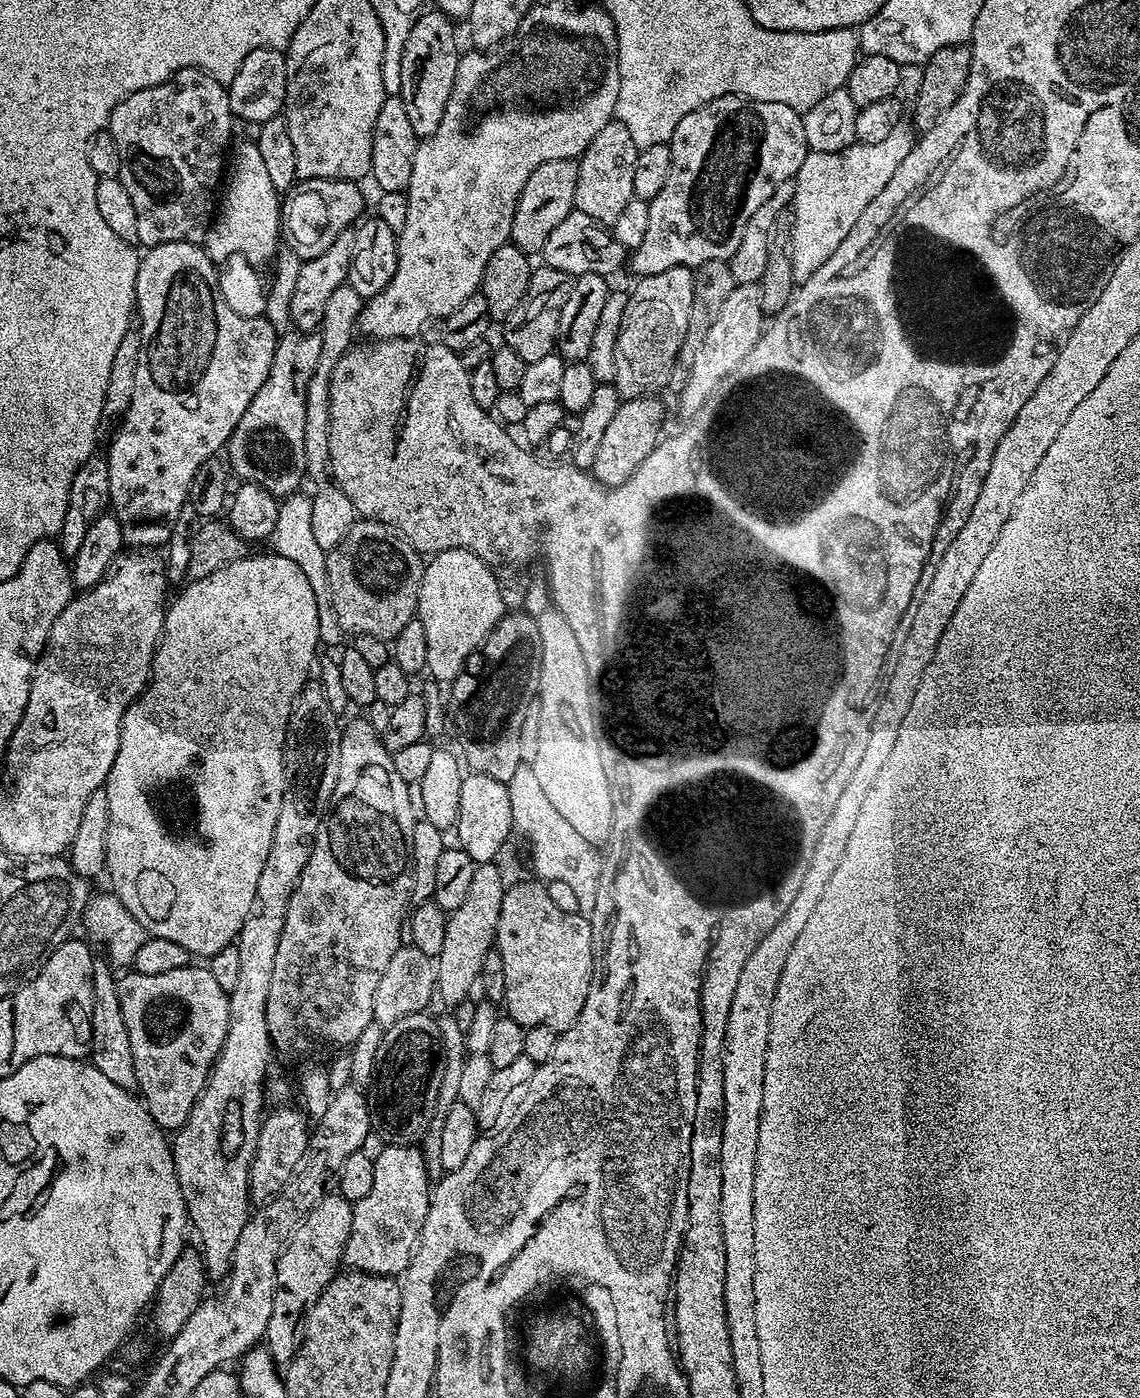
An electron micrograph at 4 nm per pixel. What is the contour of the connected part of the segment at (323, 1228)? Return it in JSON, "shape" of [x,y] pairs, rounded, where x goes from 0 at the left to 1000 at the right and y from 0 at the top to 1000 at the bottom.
{"shape":[[[285,854],[276,862],[281,863],[277,870],[291,870],[291,873],[274,873],[274,878],[266,878],[263,875],[261,876],[253,886],[256,893],[253,891],[249,893],[253,898],[247,896],[242,903],[242,918],[249,918],[249,921],[242,921],[239,929],[239,942],[235,946],[233,963],[239,971],[247,977],[252,977],[259,973],[265,958],[265,946],[269,944],[272,938],[270,933],[275,935],[284,921],[297,911],[302,895],[309,884],[310,859],[302,858],[301,855],[296,858],[291,858]]]}

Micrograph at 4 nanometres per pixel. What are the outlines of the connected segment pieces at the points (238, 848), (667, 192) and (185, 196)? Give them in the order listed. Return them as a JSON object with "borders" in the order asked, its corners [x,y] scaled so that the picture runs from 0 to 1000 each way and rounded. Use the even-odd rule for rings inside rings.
{"borders":[[[[218,397],[204,403],[197,403],[181,413],[162,417],[161,424],[151,433],[146,433],[144,451],[140,453],[137,469],[133,472],[133,483],[130,485],[129,492],[112,506],[107,514],[104,539],[100,539],[100,548],[96,548],[95,558],[89,564],[96,577],[91,624],[98,632],[97,637],[131,670],[154,674],[169,685],[185,685],[191,682],[191,680],[201,677],[212,665],[218,644],[221,644],[222,636],[226,634],[227,626],[231,624],[232,614],[235,612],[235,598],[240,597],[239,589],[242,588],[242,578],[247,577],[249,570],[249,529],[256,503],[270,489],[270,480],[277,472],[277,464],[282,463],[279,431],[268,411],[265,411],[254,399],[234,397]]],[[[651,69],[626,70],[626,73],[602,82],[595,87],[586,107],[588,127],[584,127],[584,133],[577,136],[575,141],[568,144],[570,159],[567,168],[563,170],[563,176],[553,183],[559,198],[574,197],[592,192],[610,193],[624,186],[641,186],[647,173],[651,173],[654,159],[658,159],[665,147],[679,139],[683,132],[697,127],[711,108],[703,81],[686,73],[665,73]]],[[[178,49],[156,50],[142,60],[113,66],[112,69],[98,78],[94,94],[98,95],[100,102],[104,102],[106,113],[104,127],[107,133],[111,133],[111,139],[114,139],[114,144],[118,144],[118,153],[121,156],[119,172],[126,174],[127,178],[149,173],[175,175],[182,170],[198,120],[196,108],[204,100],[204,89],[205,84],[199,62]]]]}

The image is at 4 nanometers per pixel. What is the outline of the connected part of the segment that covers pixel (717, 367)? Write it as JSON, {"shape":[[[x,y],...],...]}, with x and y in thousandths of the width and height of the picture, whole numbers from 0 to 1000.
{"shape":[[[646,203],[640,213],[637,213],[637,217],[633,218],[630,227],[626,227],[623,236],[619,236],[619,242],[616,242],[616,248],[609,256],[609,265],[605,265],[602,279],[595,282],[598,300],[609,300],[620,290],[621,285],[631,279],[632,274],[648,267],[649,260],[667,243],[670,232],[668,228],[670,224],[667,221],[666,203]]]}

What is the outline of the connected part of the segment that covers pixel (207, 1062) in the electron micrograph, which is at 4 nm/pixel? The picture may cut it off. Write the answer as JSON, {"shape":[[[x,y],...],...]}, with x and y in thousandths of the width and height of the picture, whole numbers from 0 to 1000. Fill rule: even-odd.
{"shape":[[[179,692],[175,698],[168,698],[168,695],[158,698],[158,704],[154,704],[154,698],[144,698],[144,704],[140,704],[140,701],[133,701],[134,697],[112,696],[116,701],[106,697],[102,708],[114,742],[121,781],[140,808],[156,808],[179,780],[196,748],[193,741],[199,742],[196,717],[201,710],[193,712],[195,705],[186,704],[188,697],[179,698]]]}

